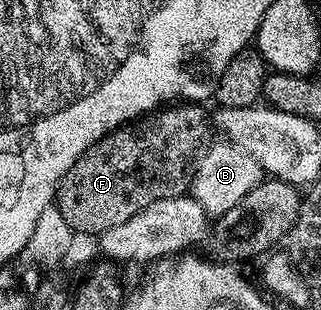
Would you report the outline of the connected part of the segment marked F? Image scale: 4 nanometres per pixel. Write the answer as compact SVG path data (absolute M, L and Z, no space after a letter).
M174 103L169 107L159 107L137 121L113 129L107 137L90 145L58 182L56 206L73 232L78 235L101 235L108 231L108 227L116 227L132 219L136 211L144 211L144 207L148 207L148 203L156 203L156 199L183 196L198 170L198 162L212 144L212 121L202 108L198 103Z

